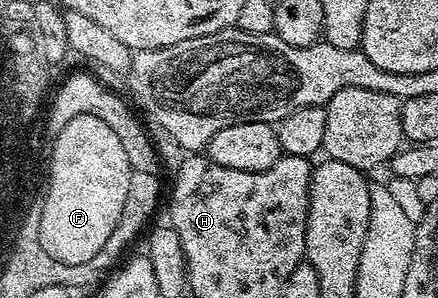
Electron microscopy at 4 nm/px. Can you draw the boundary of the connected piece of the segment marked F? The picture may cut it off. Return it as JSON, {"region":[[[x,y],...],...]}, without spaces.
{"region":[[[95,115],[69,116],[63,122],[60,133],[53,136],[52,143],[54,148],[50,151],[50,184],[46,187],[46,200],[38,215],[38,232],[40,245],[48,252],[48,257],[69,268],[72,265],[84,265],[84,261],[92,261],[92,257],[104,249],[104,241],[112,237],[112,229],[116,229],[124,213],[131,169],[128,153],[124,153],[120,137],[112,133],[112,125],[100,121],[100,117]]]}

